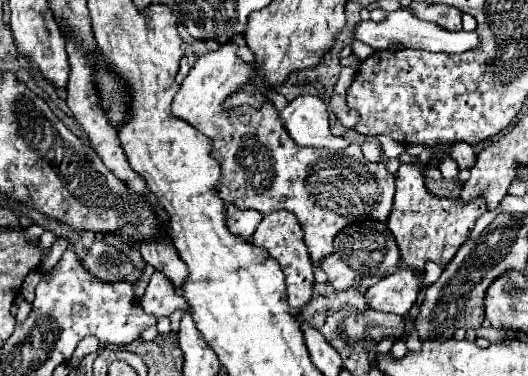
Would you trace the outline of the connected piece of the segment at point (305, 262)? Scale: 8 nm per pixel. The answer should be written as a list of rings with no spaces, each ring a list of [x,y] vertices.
[[[272,211],[270,215],[266,215],[254,237],[252,243],[260,243],[262,247],[268,249],[268,253],[280,263],[282,273],[286,275],[286,287],[288,287],[288,303],[292,309],[302,309],[310,297],[312,297],[312,285],[314,285],[314,271],[312,271],[312,259],[308,255],[308,249],[304,247],[304,239],[302,239],[302,227],[296,219],[296,215],[292,215],[290,211]]]

